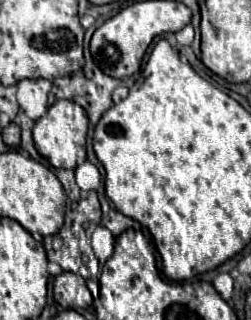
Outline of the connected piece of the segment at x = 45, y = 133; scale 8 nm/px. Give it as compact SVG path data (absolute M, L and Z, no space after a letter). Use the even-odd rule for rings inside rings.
M56 101L44 117L40 117L34 125L34 143L38 153L52 165L62 169L74 169L76 165L86 161L86 131L88 131L88 115L74 101Z

